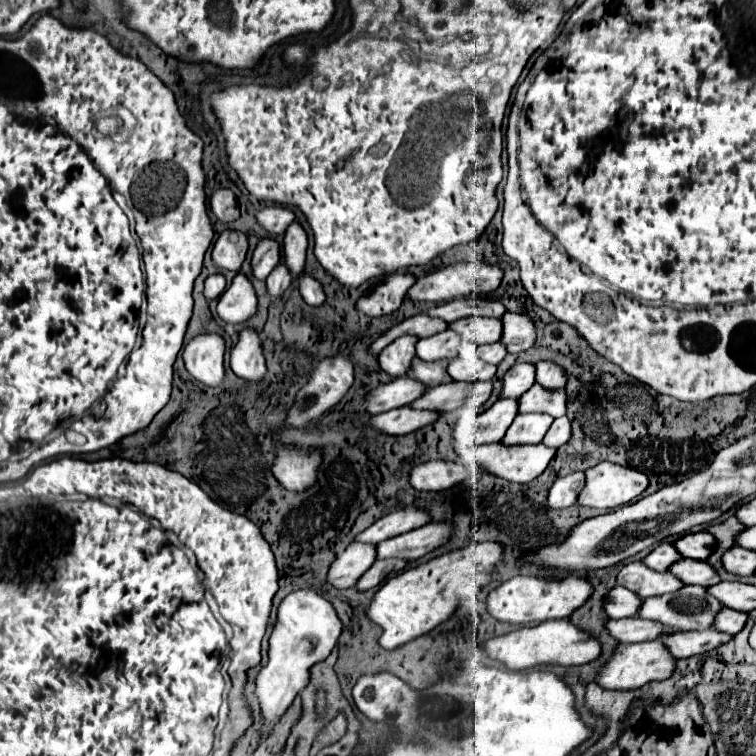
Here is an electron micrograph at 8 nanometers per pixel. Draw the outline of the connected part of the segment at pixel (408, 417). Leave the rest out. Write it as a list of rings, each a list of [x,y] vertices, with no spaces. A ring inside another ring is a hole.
[[[395,408],[377,416],[369,418],[369,426],[373,430],[379,430],[383,434],[409,434],[419,430],[421,426],[427,426],[437,420],[437,412],[429,410],[409,410],[405,408]]]

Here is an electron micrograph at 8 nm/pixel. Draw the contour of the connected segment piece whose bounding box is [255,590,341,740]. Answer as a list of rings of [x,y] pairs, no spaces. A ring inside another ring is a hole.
[[[297,590],[279,606],[277,622],[269,638],[269,660],[257,670],[255,676],[255,696],[259,700],[263,726],[259,730],[259,740],[265,740],[273,726],[281,720],[285,710],[291,706],[293,698],[307,686],[309,668],[329,656],[337,638],[341,634],[341,622],[333,606],[313,590]]]

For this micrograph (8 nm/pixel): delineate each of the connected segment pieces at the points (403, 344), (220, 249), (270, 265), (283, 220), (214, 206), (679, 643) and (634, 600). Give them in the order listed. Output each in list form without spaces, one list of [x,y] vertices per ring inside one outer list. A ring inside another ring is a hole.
[[[401,336],[393,344],[389,344],[379,356],[379,368],[391,378],[407,376],[411,360],[415,358],[415,336]]]
[[[225,230],[225,232],[219,234],[219,238],[213,246],[211,258],[213,258],[215,266],[239,272],[241,264],[245,262],[245,254],[247,254],[245,234],[235,232],[235,230]]]
[[[261,240],[257,244],[257,248],[253,252],[253,260],[251,260],[253,276],[257,280],[265,280],[279,262],[281,262],[279,244],[275,240]]]
[[[267,206],[257,212],[257,222],[271,234],[271,236],[281,236],[285,234],[287,226],[293,222],[293,214],[287,208],[279,206]]]
[[[221,188],[217,192],[213,192],[211,196],[211,212],[219,222],[231,222],[239,218],[239,206],[235,200],[235,194],[227,188]]]
[[[695,630],[695,632],[677,632],[677,634],[665,634],[665,638],[661,638],[661,642],[665,642],[665,646],[669,646],[669,652],[675,658],[689,658],[695,654],[703,654],[709,652],[713,648],[717,648],[719,644],[727,642],[731,636],[719,630]]]
[[[623,586],[611,588],[611,592],[603,600],[603,610],[607,612],[609,618],[637,616],[639,606],[641,606],[641,598]]]

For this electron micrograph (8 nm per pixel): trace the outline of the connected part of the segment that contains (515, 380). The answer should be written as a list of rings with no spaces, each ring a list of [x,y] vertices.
[[[515,364],[503,374],[499,398],[521,398],[521,394],[525,394],[533,384],[535,384],[535,366]]]

